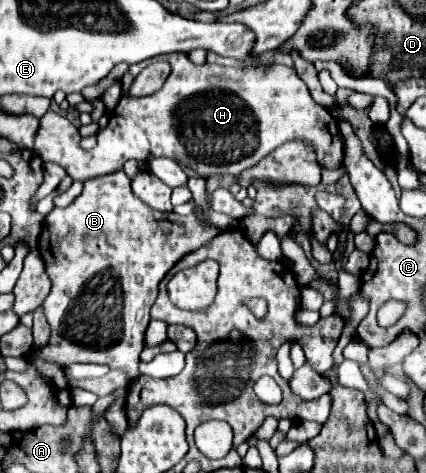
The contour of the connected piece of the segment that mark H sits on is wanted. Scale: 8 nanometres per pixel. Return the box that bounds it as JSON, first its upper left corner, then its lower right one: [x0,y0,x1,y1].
[33,53,345,181]

